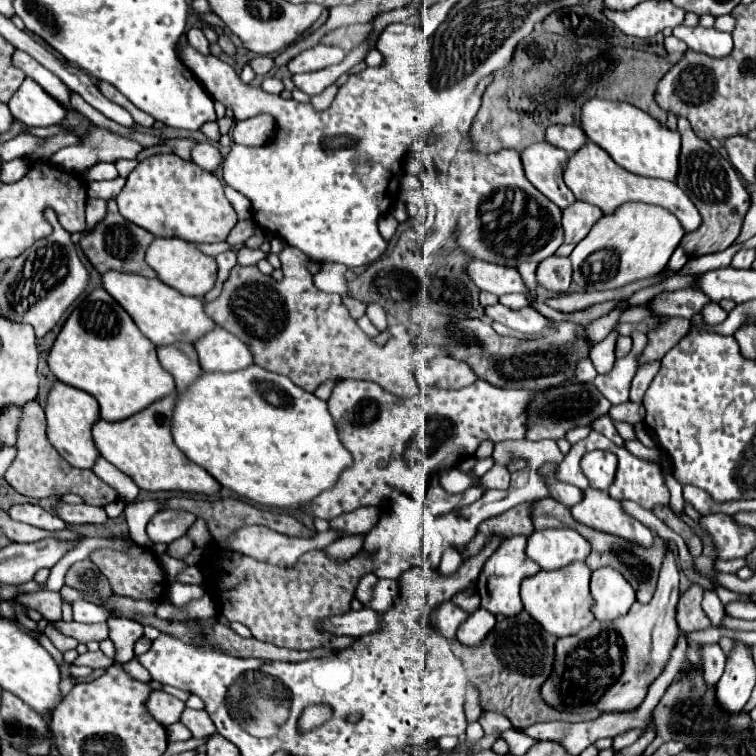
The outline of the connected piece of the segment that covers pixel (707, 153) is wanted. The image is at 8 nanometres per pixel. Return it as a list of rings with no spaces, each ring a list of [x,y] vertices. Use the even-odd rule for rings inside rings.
[[[678,117],[678,131],[682,137],[680,175],[674,183],[692,199],[692,203],[698,207],[702,215],[700,227],[692,233],[686,233],[680,245],[688,255],[706,255],[706,253],[724,251],[740,235],[744,215],[750,207],[750,195],[742,185],[738,171],[732,167],[732,163],[726,157],[722,157],[720,151],[712,149],[708,141],[694,135],[688,119]]]

